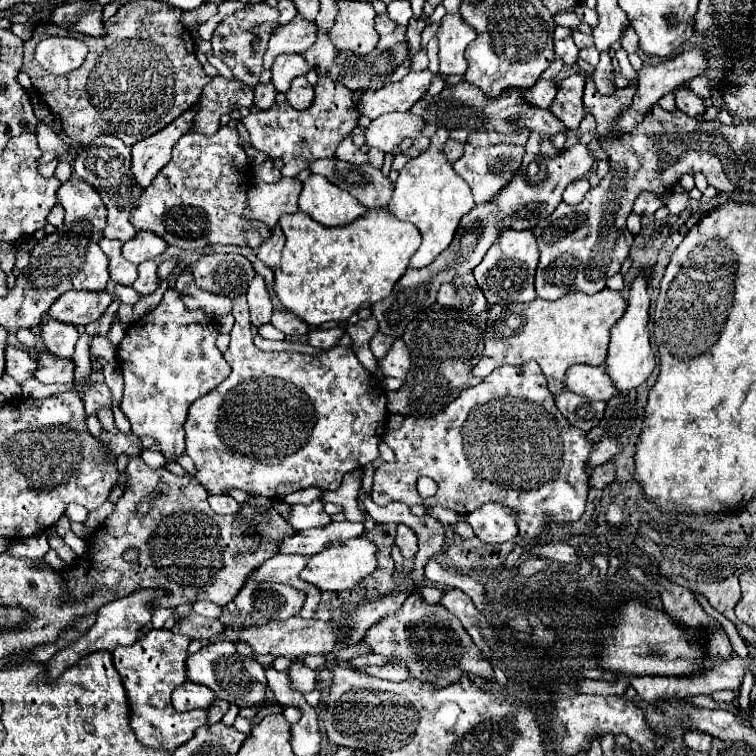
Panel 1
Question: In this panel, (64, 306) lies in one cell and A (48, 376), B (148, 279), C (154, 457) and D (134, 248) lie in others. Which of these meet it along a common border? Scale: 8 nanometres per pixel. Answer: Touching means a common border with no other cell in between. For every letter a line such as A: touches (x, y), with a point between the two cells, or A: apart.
A: apart
B: apart
C: apart
D: apart

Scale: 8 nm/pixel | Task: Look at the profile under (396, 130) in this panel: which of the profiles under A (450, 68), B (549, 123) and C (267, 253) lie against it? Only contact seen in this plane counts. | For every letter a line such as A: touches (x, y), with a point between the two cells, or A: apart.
A: apart
B: touches (418, 116)
C: apart

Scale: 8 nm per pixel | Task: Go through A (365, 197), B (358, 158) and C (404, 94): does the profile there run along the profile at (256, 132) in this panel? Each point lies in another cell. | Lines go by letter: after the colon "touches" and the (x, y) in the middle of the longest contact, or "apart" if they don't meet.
A: touches (320, 158)
B: touches (338, 145)
C: touches (356, 109)

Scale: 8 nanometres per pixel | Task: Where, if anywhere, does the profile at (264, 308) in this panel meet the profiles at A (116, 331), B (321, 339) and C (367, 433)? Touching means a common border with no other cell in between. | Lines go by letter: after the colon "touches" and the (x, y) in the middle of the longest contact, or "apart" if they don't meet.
A: apart
B: apart
C: touches (248, 309)

